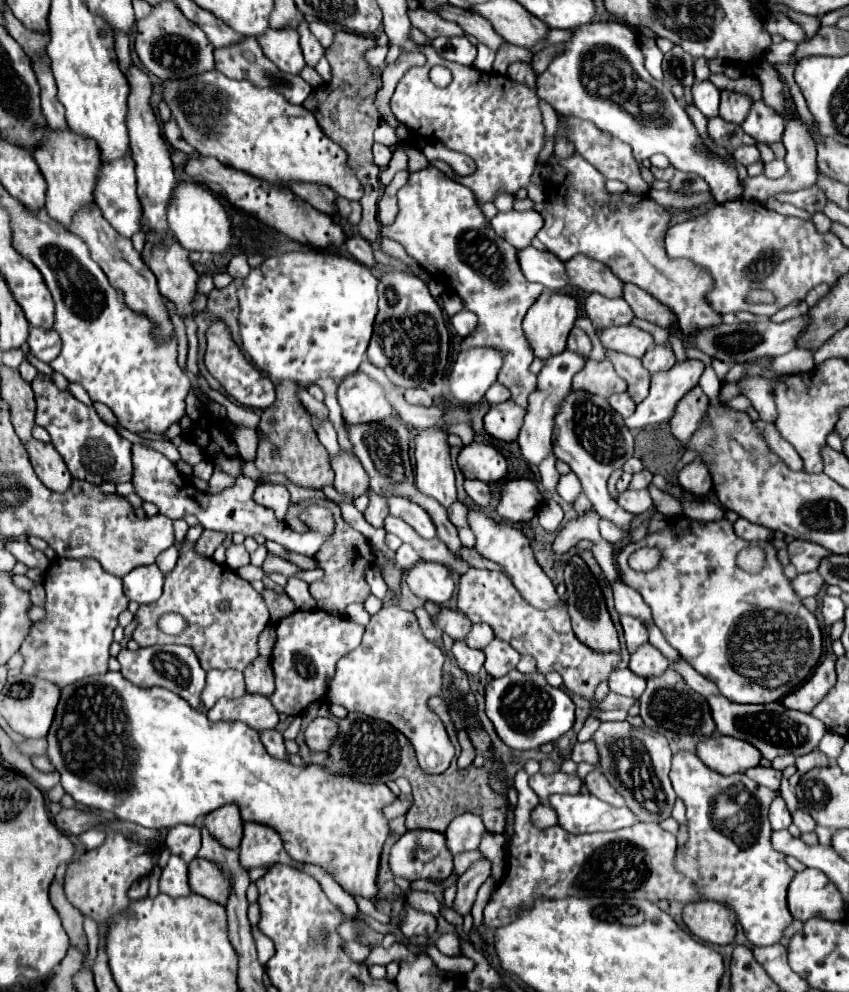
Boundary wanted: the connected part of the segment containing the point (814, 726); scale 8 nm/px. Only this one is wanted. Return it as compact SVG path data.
M676 660L670 664L670 668L674 672L678 672L684 682L698 694L702 694L708 704L710 704L710 710L712 710L712 718L716 722L716 730L720 734L728 734L728 736L734 736L734 738L740 738L740 740L746 740L750 742L752 746L756 746L764 758L768 760L774 760L778 756L784 756L784 754L792 754L792 756L804 756L812 750L818 748L822 736L826 734L826 728L824 724L820 724L820 720L816 720L814 716L810 714L804 714L804 712L796 712L796 710L790 710L790 708L784 708L782 702L772 702L772 704L736 704L736 702L730 702L726 700L718 688L706 680L700 672L696 672L686 660Z

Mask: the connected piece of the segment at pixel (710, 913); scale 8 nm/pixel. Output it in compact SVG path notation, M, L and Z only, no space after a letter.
M690 902L684 906L684 924L688 930L712 944L732 944L736 936L736 914L718 902Z

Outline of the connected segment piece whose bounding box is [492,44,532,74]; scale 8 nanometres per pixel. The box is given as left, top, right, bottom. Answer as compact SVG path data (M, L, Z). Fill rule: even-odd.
M504 44L498 52L496 52L496 60L494 60L494 66L492 70L496 74L506 74L506 68L512 64L512 62L527 62L530 63L532 54L526 50L526 48L520 48L520 46L512 46L512 44Z

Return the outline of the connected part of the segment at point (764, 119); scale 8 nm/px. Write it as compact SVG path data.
M758 100L752 104L744 124L744 132L756 138L758 142L770 144L770 142L780 142L784 134L784 120L782 116L764 104L764 100Z

